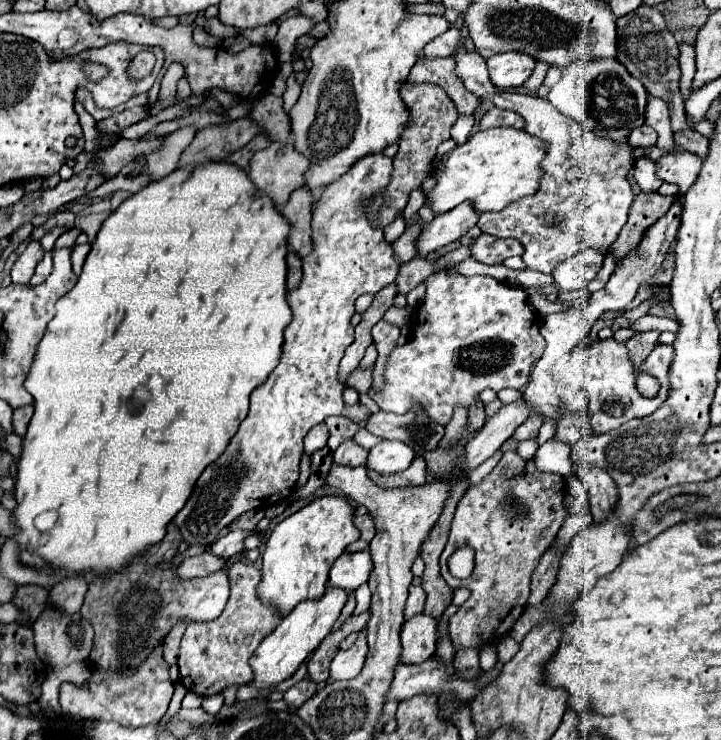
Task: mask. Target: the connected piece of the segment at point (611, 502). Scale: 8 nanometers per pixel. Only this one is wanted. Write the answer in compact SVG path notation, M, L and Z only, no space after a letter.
M587 462L579 464L577 476L589 490L591 514L595 522L605 520L611 514L611 510L617 506L617 486L613 478L605 470L599 470L597 466L587 466Z

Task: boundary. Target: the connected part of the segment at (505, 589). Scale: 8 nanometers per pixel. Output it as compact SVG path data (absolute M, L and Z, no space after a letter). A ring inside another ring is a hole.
M509 450L503 454L501 462L459 500L451 522L451 534L441 554L443 580L451 588L465 586L471 590L469 600L449 620L449 636L455 650L481 650L481 644L495 642L513 630L519 618L515 612L521 612L527 604L531 574L567 518L563 488L563 476L541 472L533 460L523 460L515 450ZM461 546L471 546L475 550L475 570L465 580L453 578L447 570L447 558Z

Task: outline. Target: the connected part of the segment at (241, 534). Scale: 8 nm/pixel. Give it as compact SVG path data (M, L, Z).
M231 530L229 534L221 536L213 546L211 546L211 552L217 554L217 556L223 556L223 558L231 558L235 554L239 554L243 548L245 548L245 538L251 536L253 532L249 530Z

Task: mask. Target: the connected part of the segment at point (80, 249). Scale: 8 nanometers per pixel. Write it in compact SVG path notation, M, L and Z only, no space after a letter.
M83 244L83 246L75 246L75 248L73 248L71 264L73 264L73 272L75 272L77 276L81 274L81 268L83 268L83 262L85 262L89 250L91 250L91 244Z

